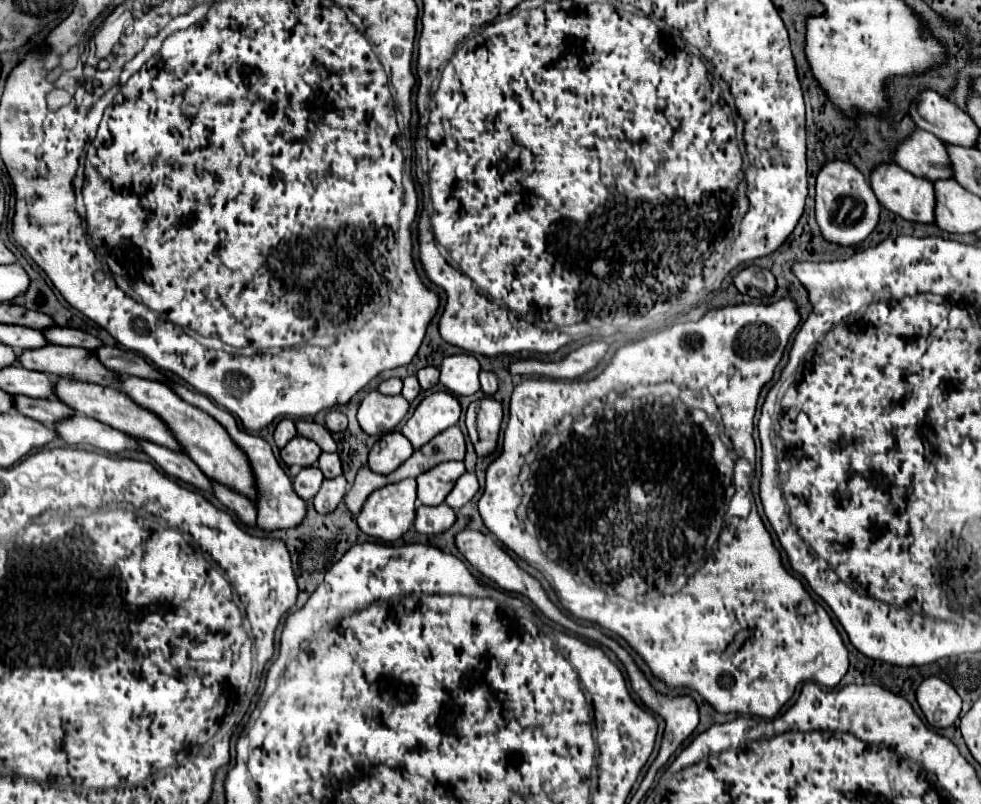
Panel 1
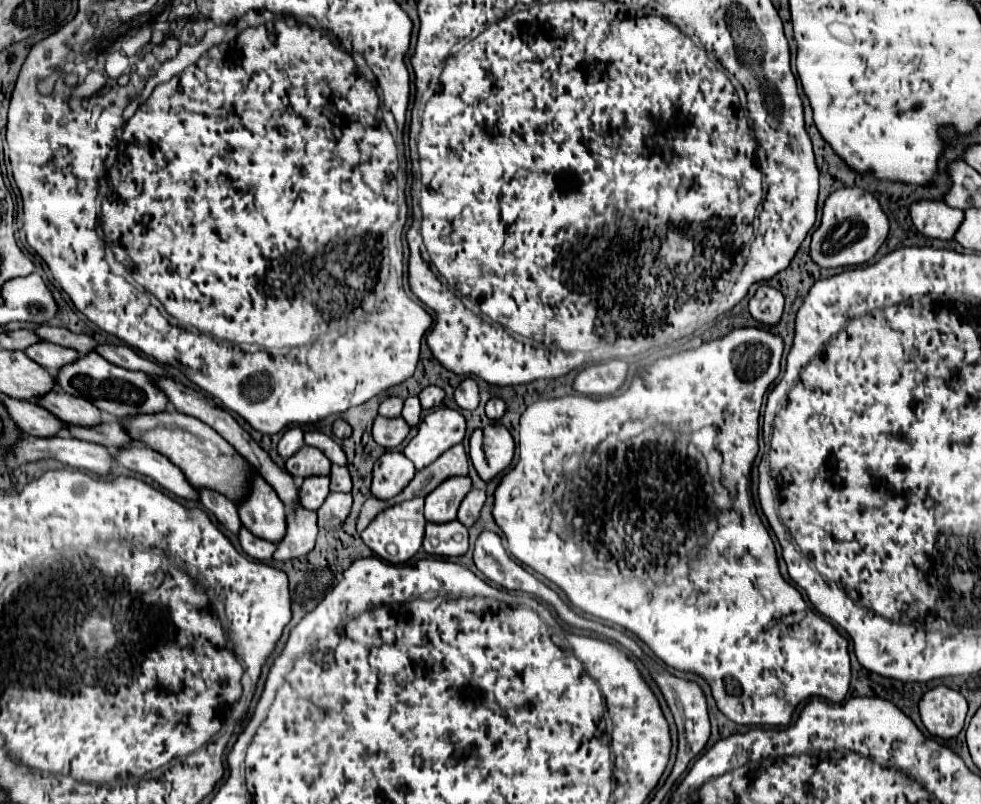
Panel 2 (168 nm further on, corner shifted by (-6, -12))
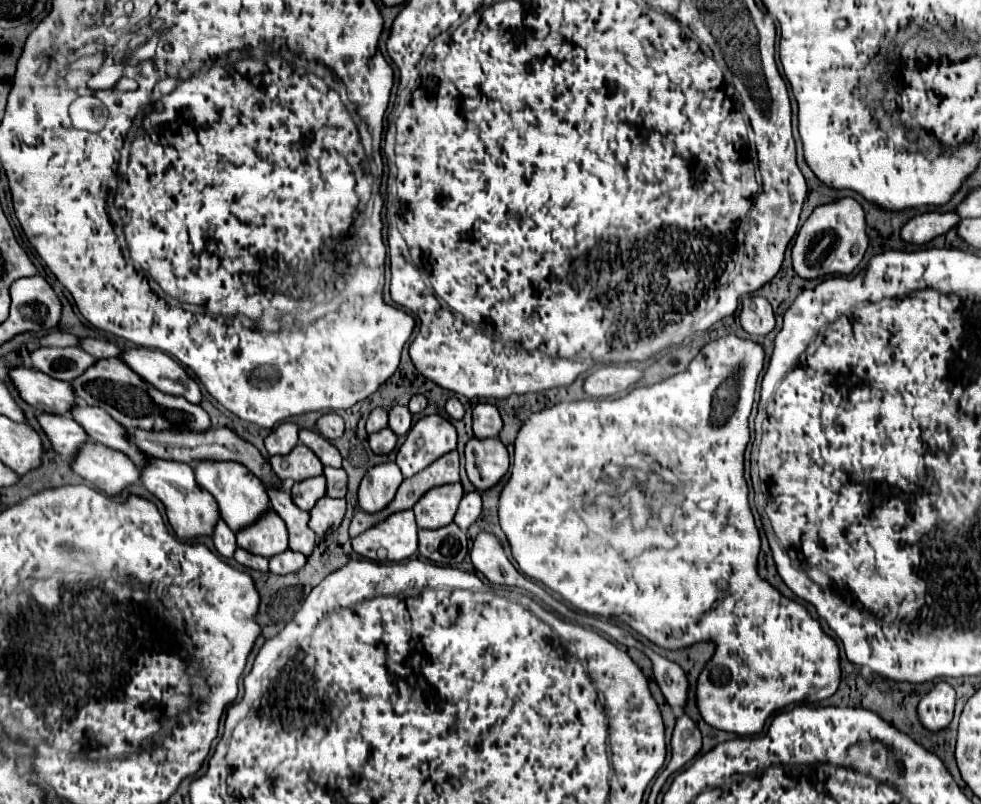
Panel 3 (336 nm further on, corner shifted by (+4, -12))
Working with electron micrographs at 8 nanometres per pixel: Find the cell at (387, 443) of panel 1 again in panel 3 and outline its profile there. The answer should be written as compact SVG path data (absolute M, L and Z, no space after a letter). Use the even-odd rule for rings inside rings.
M383 462L373 466L359 486L361 510L379 512L381 508L385 508L393 500L401 482L403 474L395 462Z

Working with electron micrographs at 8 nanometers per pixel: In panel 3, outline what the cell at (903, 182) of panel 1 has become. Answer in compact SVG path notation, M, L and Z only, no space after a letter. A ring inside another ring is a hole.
M925 212L925 214L917 214L903 226L901 238L911 244L925 244L949 232L957 224L959 224L959 216L955 212Z

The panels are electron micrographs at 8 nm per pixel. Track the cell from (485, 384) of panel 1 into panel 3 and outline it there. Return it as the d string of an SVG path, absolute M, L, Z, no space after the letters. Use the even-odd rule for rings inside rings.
M481 402L473 408L473 432L477 438L495 438L501 426L503 422L499 410L493 404Z

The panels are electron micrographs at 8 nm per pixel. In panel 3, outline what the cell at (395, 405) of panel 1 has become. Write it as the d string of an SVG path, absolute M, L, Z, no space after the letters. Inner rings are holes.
M389 426L381 428L379 432L369 434L369 446L373 448L375 454L387 454L395 448L395 444L397 444L397 436Z

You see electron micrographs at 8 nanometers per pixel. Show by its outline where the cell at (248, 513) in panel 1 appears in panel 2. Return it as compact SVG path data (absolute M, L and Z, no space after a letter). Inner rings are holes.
M241 528L239 532L239 542L241 548L247 556L255 558L255 560L271 560L273 552L275 552L275 544L267 542L267 540L259 540L257 536L253 536L247 528Z

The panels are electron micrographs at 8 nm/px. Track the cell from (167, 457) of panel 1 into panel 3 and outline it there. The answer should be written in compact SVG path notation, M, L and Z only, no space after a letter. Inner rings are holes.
M221 518L217 520L217 524L213 528L213 542L215 542L217 552L221 556L225 556L225 558L231 558L235 548L237 548L237 544L235 544L235 532Z

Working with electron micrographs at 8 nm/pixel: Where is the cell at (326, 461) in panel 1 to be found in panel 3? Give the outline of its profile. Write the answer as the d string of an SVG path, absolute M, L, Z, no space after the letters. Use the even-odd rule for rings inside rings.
M325 466L323 474L327 478L327 494L331 498L343 498L345 492L347 492L347 474L345 474L345 470Z

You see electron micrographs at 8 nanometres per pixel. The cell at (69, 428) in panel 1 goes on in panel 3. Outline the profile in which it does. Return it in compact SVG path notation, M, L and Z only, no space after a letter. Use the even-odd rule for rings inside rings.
M149 458L149 464L145 464L139 472L141 472L143 486L165 504L169 524L179 538L191 540L197 536L211 536L213 534L213 524L219 518L217 502L213 500L213 496L207 490L203 490L195 484L193 470L189 464L161 460L161 458Z

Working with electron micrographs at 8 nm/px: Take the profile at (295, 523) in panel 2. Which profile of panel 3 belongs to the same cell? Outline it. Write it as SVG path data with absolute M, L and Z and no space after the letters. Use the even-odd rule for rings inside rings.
M287 548L285 552L269 558L269 570L273 574L289 574L289 572L297 572L299 568L303 568L305 564L305 556L301 552L295 552L291 548Z

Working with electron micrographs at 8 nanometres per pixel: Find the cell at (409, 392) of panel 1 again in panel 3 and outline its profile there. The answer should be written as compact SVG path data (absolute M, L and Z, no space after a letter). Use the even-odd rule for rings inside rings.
M393 406L389 410L389 428L393 428L393 432L397 436L405 436L411 428L411 412L407 406Z

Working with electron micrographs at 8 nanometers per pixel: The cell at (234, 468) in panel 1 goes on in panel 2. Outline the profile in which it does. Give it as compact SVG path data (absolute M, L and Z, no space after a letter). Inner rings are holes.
M257 474L251 480L251 494L239 506L239 516L243 526L261 540L279 544L279 540L283 540L283 532L287 532L285 504Z

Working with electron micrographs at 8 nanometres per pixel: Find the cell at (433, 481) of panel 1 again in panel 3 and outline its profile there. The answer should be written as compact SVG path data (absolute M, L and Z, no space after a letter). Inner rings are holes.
M461 482L443 484L425 492L425 496L421 496L421 500L413 506L417 526L435 530L451 524L461 496L463 496Z

